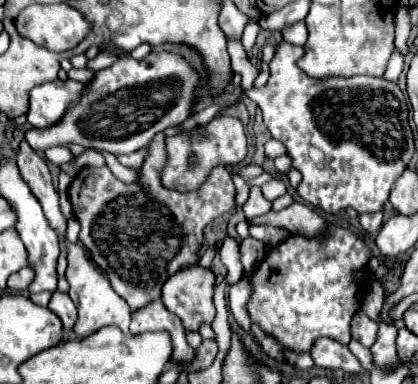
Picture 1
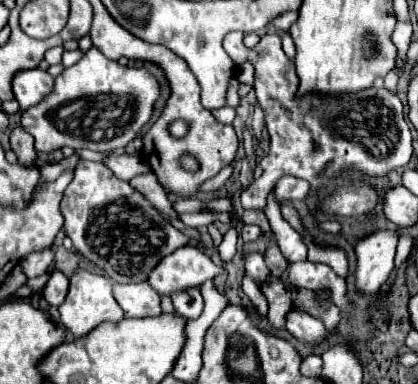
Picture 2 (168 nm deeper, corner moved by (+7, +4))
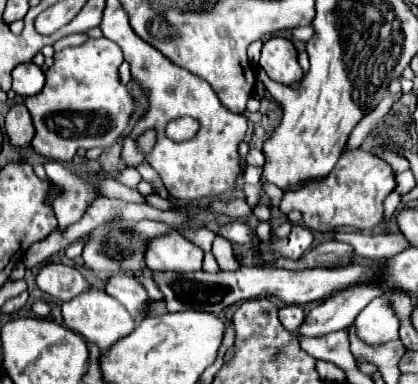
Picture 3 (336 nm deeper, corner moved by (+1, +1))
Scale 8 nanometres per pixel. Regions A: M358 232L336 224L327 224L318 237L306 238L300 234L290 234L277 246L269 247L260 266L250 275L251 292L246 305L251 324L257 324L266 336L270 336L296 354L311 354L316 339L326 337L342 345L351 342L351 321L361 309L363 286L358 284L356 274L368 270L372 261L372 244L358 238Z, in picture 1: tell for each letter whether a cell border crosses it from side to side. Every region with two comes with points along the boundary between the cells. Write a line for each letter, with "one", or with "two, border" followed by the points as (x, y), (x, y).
A: one

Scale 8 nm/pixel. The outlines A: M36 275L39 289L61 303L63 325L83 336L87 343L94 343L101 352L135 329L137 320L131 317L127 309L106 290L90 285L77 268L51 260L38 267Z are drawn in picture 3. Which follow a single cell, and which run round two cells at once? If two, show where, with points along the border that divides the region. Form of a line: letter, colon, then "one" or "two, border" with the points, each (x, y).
A: two, border (92, 286), (76, 295), (61, 303)

